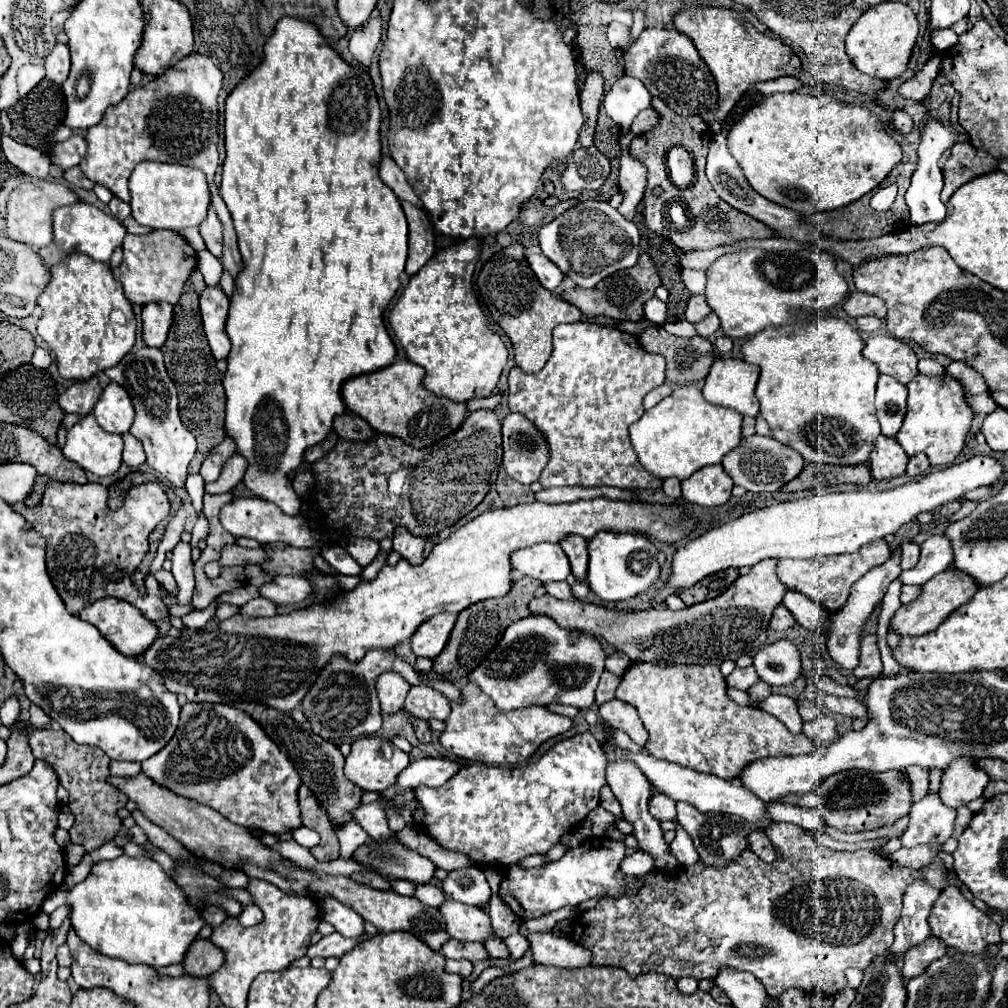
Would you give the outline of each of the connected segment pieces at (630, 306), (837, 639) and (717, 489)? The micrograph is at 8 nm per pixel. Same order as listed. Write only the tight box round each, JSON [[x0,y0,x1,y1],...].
[[561,252,661,322],[829,548,901,670],[681,464,733,506]]

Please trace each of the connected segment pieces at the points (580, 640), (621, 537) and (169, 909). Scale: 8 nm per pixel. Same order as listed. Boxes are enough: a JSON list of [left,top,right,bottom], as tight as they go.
[[467,616,605,710],[589,532,659,602],[67,854,205,968]]

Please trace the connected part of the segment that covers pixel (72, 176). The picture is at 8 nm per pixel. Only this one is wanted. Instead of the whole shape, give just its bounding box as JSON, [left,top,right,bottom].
[65,166,95,190]

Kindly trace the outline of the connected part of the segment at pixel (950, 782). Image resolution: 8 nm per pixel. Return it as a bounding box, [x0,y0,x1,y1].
[939,758,989,808]

